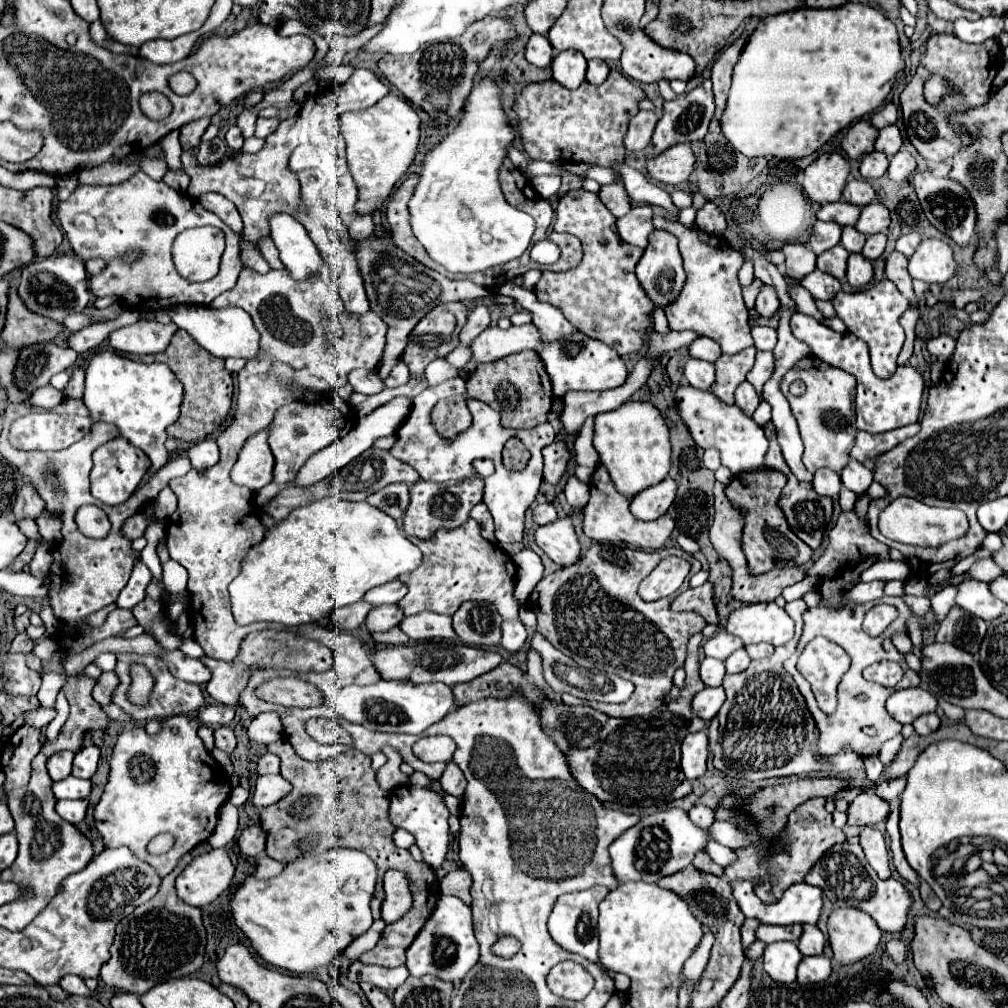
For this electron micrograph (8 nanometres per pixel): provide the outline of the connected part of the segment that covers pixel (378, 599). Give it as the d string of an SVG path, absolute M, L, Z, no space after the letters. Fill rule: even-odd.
M399 579L395 581L389 581L377 589L371 589L365 593L365 601L371 603L373 607L379 607L379 605L391 605L391 603L399 603L403 597L407 595L407 585L401 583Z

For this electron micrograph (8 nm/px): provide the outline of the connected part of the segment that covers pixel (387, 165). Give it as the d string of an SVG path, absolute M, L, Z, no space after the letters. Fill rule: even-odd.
M389 93L371 109L345 113L339 129L347 143L347 165L359 189L359 201L355 207L359 213L371 213L385 203L395 183L413 163L419 143L419 115L397 93Z

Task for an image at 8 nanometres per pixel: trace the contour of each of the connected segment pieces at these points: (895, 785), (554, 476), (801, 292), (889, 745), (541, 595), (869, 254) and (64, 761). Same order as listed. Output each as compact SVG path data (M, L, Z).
M903 777L901 779L893 779L893 781L883 781L883 783L877 783L873 787L873 791L885 801L893 801L895 797L901 795L903 789L905 789L905 779Z
M553 441L551 445L547 445L543 449L543 459L545 459L545 471L543 471L543 479L551 485L557 485L561 481L561 477L567 471L567 463L571 461L573 453L569 451L565 441Z
M799 283L789 285L789 287L787 287L787 293L791 293L791 299L795 301L795 305L797 305L797 309L799 309L801 313L811 315L811 317L815 317L815 319L821 319L821 317L823 317L823 315L817 311L817 307L815 307L813 297L811 297Z
M897 735L897 737L889 739L889 741L881 747L881 751L879 751L879 759L881 759L881 763L883 763L885 767L891 765L891 759L897 757L897 753L899 753L899 749L901 749L901 743L903 743L903 737Z
M595 543L571 567L563 567L543 577L527 599L527 607L537 615L537 631L547 641L551 641L561 653L569 655L577 663L607 669L607 673L615 673L623 679L633 681L635 691L629 697L629 701L621 705L603 705L603 713L611 717L639 717L657 709L673 687L675 669L685 661L689 637L699 633L705 625L705 619L699 617L697 613L673 613L669 609L669 603L677 597L677 593L651 603L639 597L637 587L641 579L649 575L657 567L657 563L669 555L683 557L685 551L673 547L657 549L657 551L641 551L641 549L607 545L607 543Z
M875 233L875 235L869 235L867 237L867 243L865 243L865 247L863 247L863 255L867 257L867 259L877 259L881 253L883 253L883 249L885 249L885 233Z
M59 751L55 755L49 757L47 761L47 771L49 771L49 777L53 781L61 781L65 777L71 775L71 763L73 763L73 751Z

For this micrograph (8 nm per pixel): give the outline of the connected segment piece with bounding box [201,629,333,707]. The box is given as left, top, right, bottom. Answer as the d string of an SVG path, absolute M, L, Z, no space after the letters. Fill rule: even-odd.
M261 631L261 633L251 633L245 637L241 643L241 653L237 659L231 663L223 663L211 657L201 659L209 671L211 671L211 681L207 683L207 693L221 705L237 707L239 705L239 693L247 687L247 681L255 669L289 669L289 671L303 671L303 673L319 673L327 671L333 663L331 651L325 645L319 645L315 641L309 641L307 637L299 637L297 633L291 631Z

